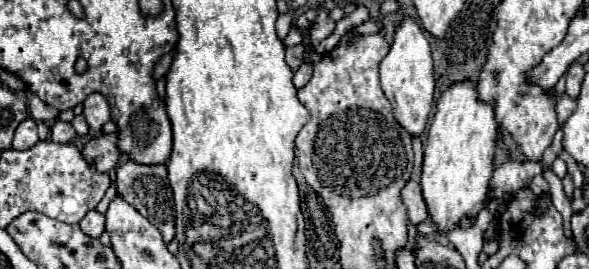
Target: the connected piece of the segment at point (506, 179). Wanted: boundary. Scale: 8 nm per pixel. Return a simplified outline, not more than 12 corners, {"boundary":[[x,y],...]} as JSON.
{"boundary":[[562,129],[542,161],[510,161],[494,169],[486,201],[508,201],[532,177],[552,169]]}

